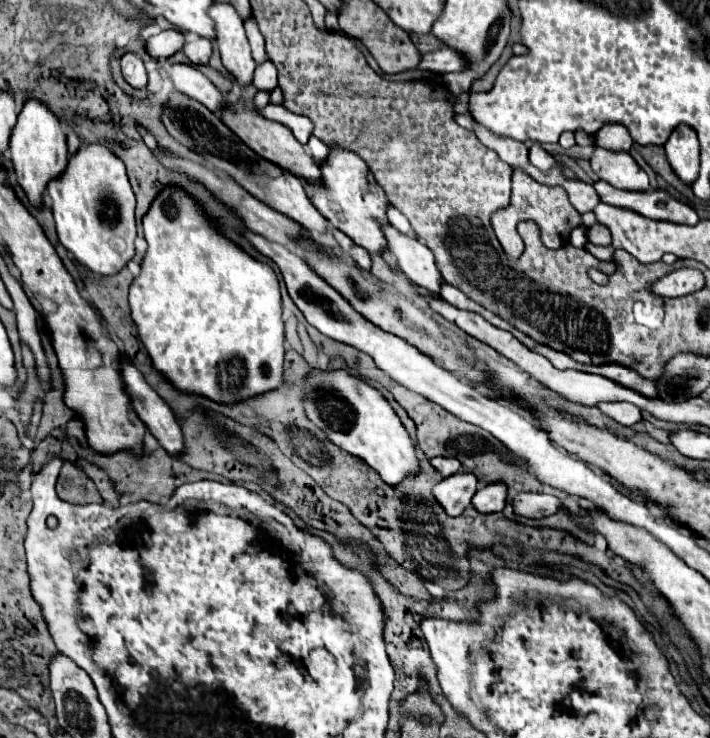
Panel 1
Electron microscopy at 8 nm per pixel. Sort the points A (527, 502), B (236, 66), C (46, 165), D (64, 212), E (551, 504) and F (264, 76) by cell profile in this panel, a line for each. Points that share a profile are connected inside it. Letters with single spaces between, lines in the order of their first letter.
A E
B
C
D
F

